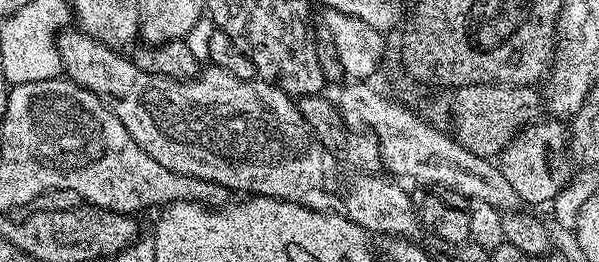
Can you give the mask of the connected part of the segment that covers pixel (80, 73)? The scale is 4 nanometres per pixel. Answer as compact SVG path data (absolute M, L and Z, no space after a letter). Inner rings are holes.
M63 30L58 34L63 73L104 101L112 114L124 122L124 130L128 130L135 142L149 156L156 158L160 166L176 174L216 182L231 193L271 196L277 200L296 202L317 212L334 212L337 216L348 218L348 222L356 222L356 226L375 237L414 238L420 232L413 195L409 191L406 193L401 188L403 185L389 175L359 172L356 168L343 166L318 141L308 122L304 122L297 103L275 84L267 84L261 78L232 78L232 74L213 66L207 67L207 72L206 69L199 71L193 80L173 80L148 74L140 70L129 55L94 40L82 31L70 31Z

